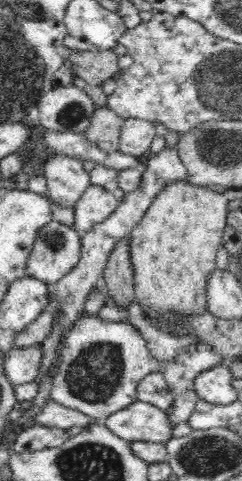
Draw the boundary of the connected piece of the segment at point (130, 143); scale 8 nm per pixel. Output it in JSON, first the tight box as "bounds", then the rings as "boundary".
{"bounds":[119,118,155,157],"boundary":[[[136,118],[126,119],[121,127],[119,150],[134,157],[140,157],[146,151],[149,152],[155,135],[152,122]]]}

